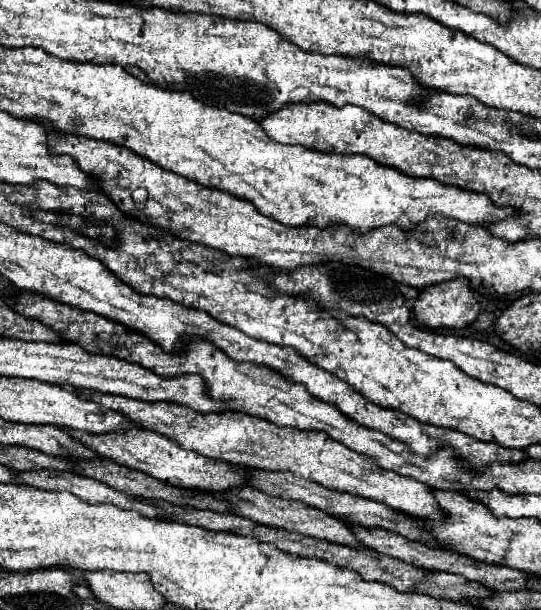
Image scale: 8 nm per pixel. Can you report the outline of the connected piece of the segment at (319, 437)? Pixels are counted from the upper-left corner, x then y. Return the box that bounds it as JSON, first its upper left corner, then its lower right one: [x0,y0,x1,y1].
[78,392,442,520]

